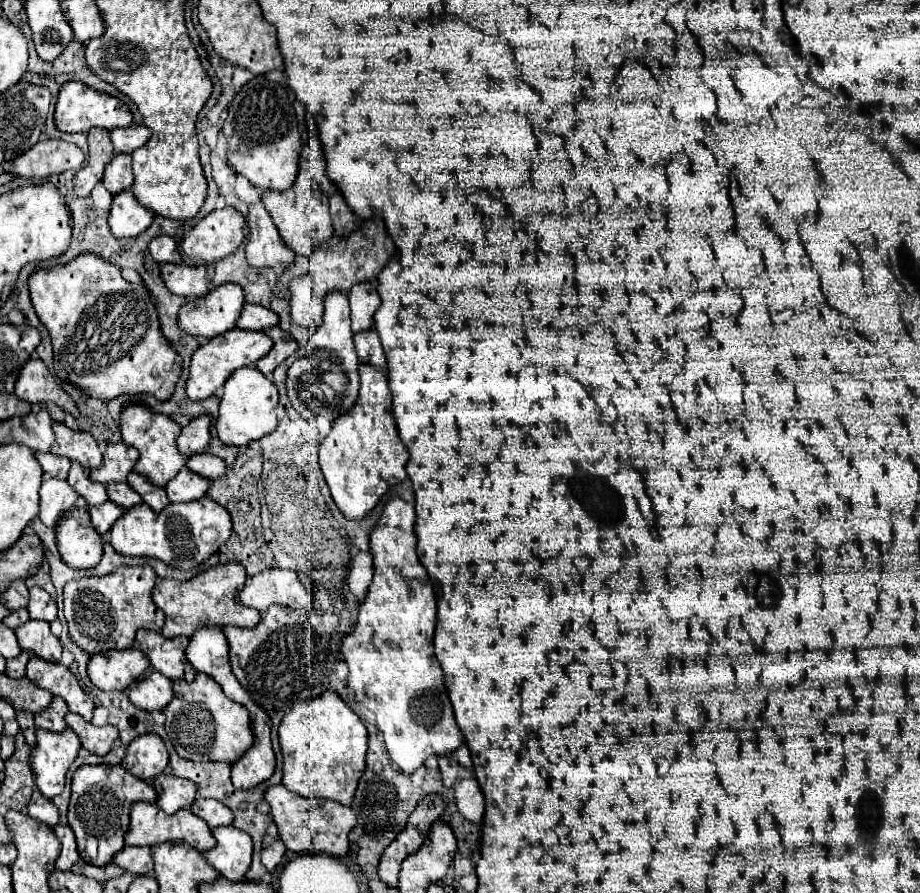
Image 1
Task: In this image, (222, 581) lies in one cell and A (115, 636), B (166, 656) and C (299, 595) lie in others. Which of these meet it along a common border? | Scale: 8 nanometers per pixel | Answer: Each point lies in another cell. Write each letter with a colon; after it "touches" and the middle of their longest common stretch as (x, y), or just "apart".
A: touches (158, 606)
B: touches (174, 637)
C: touches (244, 604)

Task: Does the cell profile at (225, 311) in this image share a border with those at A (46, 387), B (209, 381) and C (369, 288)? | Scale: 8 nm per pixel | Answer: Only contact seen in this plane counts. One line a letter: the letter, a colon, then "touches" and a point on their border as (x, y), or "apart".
A: apart
B: touches (222, 333)
C: apart

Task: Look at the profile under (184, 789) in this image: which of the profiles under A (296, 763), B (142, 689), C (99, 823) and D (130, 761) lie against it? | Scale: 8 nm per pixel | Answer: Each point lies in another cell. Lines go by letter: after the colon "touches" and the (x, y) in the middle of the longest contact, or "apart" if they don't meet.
A: apart
B: apart
C: touches (155, 790)
D: touches (158, 775)

